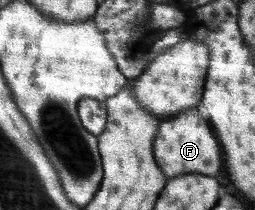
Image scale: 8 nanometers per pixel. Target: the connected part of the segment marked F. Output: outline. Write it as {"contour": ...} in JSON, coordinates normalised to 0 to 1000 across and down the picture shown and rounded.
{"contour":[[[780,510],[729,519],[635,576],[635,657],[620,657],[620,771],[651,790],[651,829],[675,843],[745,824],[863,833],[871,705],[839,657],[816,548]]]}

